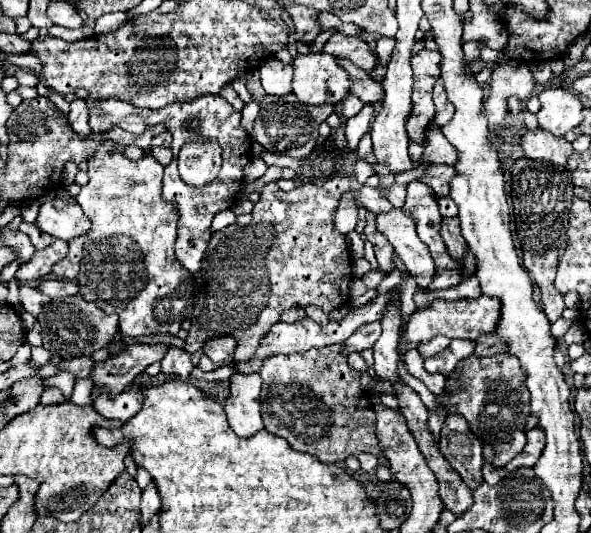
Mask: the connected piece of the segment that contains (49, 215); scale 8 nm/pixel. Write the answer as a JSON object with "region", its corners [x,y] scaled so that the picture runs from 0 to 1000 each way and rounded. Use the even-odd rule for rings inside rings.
{"region":[[[81,375],[68,386],[61,424],[105,450],[122,450],[152,432],[152,413],[129,375]]]}

